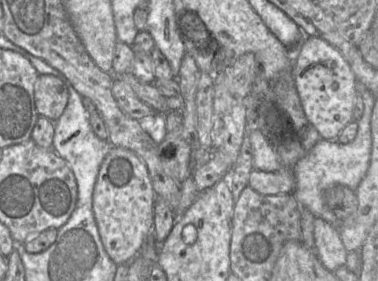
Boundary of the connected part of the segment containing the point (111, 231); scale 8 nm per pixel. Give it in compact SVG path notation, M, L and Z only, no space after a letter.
M112 147L100 166L92 209L102 244L115 264L129 263L139 253L154 226L155 201L156 194L145 163L130 150Z

